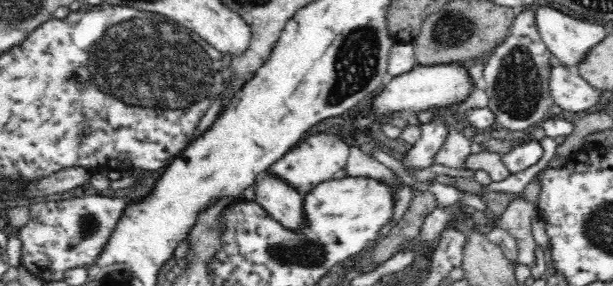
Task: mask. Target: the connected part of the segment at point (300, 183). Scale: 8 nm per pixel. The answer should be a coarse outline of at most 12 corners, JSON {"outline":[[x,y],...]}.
{"outline":[[311,134],[268,172],[298,192],[338,176],[350,144]]}

